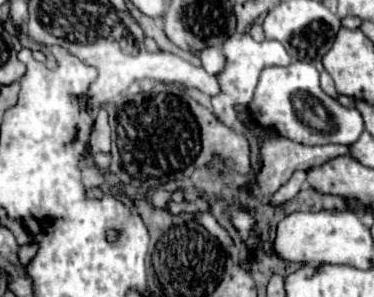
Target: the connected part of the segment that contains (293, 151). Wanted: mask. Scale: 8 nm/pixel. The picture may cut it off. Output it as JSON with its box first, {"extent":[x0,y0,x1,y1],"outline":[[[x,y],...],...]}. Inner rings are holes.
{"extent":[250,132,348,196],"outline":[[[260,132],[264,140],[262,144],[262,158],[264,158],[264,166],[260,170],[260,174],[256,176],[254,186],[250,188],[252,194],[256,196],[270,196],[274,194],[282,184],[286,184],[290,180],[290,176],[296,170],[308,170],[314,166],[322,166],[324,162],[328,162],[330,158],[348,154],[348,146],[338,146],[338,144],[328,144],[328,146],[304,146],[304,144],[296,144],[288,138],[280,138],[276,134],[268,134],[268,132]]]}

